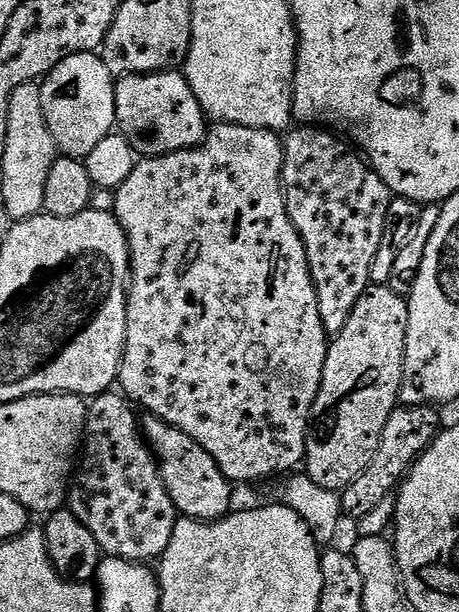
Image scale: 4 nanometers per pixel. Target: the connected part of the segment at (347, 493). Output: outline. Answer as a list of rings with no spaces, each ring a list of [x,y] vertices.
[[[398,406],[383,425],[383,433],[379,441],[379,449],[367,465],[367,469],[351,485],[347,485],[344,491],[340,492],[341,510],[350,520],[356,521],[367,517],[367,513],[372,513],[383,501],[387,501],[398,490],[399,484],[409,470],[413,468],[418,457],[428,449],[430,443],[437,438],[442,430],[441,415],[436,406],[428,407],[407,407]]]

